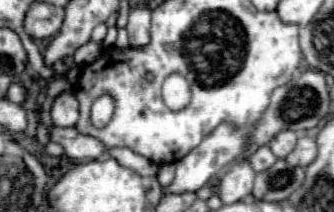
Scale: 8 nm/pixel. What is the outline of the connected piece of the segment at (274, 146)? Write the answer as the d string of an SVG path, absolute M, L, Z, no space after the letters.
M281 130L271 142L269 142L269 148L273 150L273 154L277 158L285 158L297 144L297 134L293 130Z

